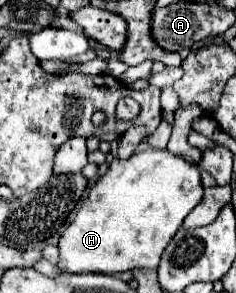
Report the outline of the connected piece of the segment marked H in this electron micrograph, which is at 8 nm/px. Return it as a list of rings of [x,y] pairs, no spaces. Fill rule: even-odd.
[[[169,149],[137,151],[129,159],[113,159],[109,171],[91,187],[75,219],[59,239],[59,269],[63,273],[123,273],[135,267],[157,269],[163,249],[169,245],[183,219],[201,203],[205,193],[197,163],[185,161]]]

